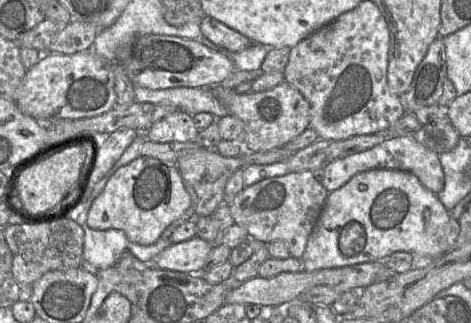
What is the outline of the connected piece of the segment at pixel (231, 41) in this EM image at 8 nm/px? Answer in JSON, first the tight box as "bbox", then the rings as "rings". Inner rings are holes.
{"bbox":[200,16,253,52],"rings":[[[209,16],[202,19],[200,30],[202,37],[230,52],[241,52],[253,44],[243,34]]]}

